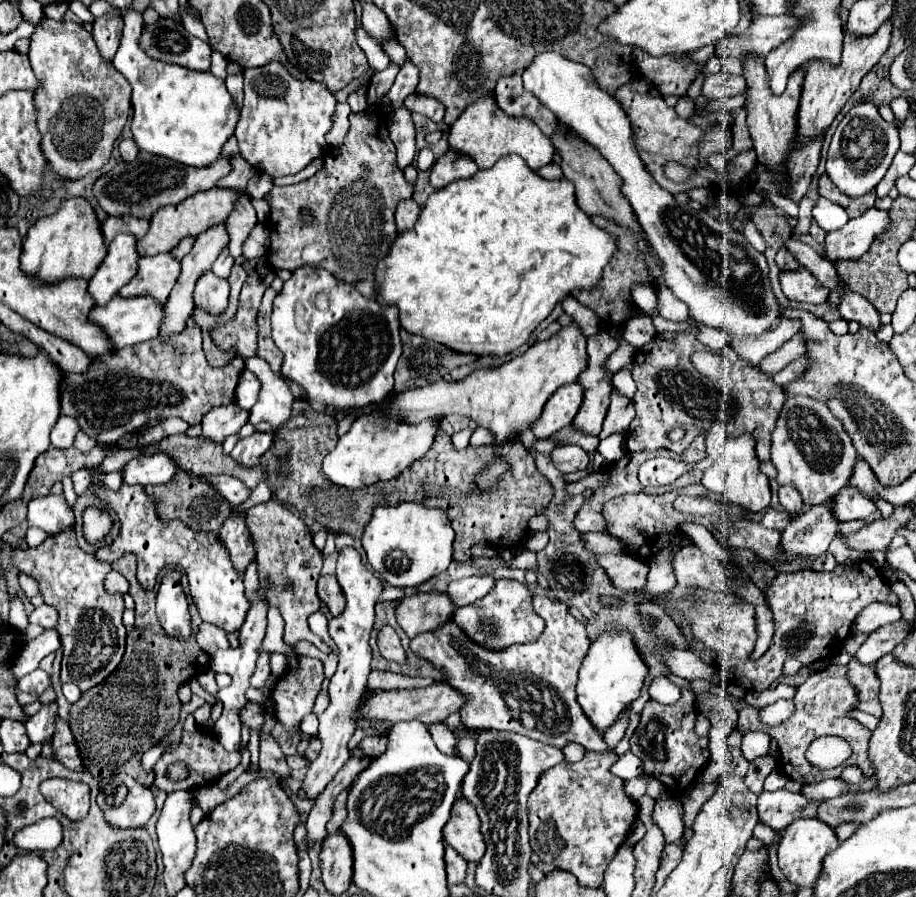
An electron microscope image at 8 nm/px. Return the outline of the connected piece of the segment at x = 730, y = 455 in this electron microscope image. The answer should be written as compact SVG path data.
M738 436L738 438L728 438L724 444L724 450L718 460L704 472L702 484L710 490L722 496L724 502L742 506L746 512L762 512L770 506L770 486L768 486L768 476L760 472L758 468L758 458L754 452L754 442L750 436Z

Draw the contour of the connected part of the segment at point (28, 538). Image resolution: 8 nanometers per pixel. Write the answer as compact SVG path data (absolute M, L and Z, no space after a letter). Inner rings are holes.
M30 527L26 532L25 541L29 547L36 547L42 544L46 538L48 538L46 532L42 532L39 528Z

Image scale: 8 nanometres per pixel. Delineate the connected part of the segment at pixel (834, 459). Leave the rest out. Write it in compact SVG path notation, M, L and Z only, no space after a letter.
M806 394L788 396L772 432L770 460L778 470L778 484L798 488L806 504L822 504L834 492L840 492L854 470L858 452L844 432L842 422L828 410L828 406Z

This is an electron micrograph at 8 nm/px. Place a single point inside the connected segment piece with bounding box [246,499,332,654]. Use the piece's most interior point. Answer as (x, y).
(287, 554)

